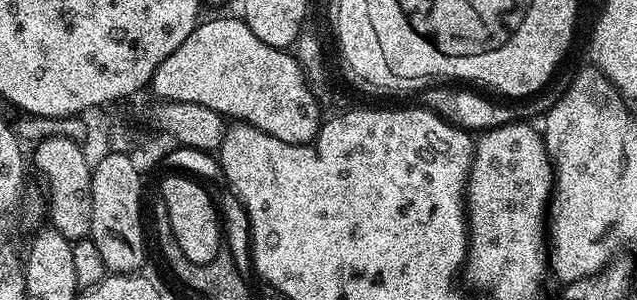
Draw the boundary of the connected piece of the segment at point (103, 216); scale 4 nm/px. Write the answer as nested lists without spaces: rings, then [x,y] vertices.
[[[105,152],[101,159],[96,159],[92,167],[91,180],[91,228],[89,237],[95,240],[95,248],[103,256],[106,271],[115,274],[135,274],[145,262],[145,230],[141,227],[141,180],[143,174],[135,170],[129,154]]]

